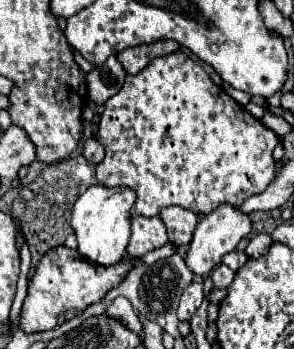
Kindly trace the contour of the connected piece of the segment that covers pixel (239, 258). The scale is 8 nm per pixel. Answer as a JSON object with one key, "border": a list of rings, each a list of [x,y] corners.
{"border":[[[235,250],[231,253],[226,254],[222,258],[222,263],[227,265],[233,271],[240,269],[248,260],[246,254],[242,251]]]}

